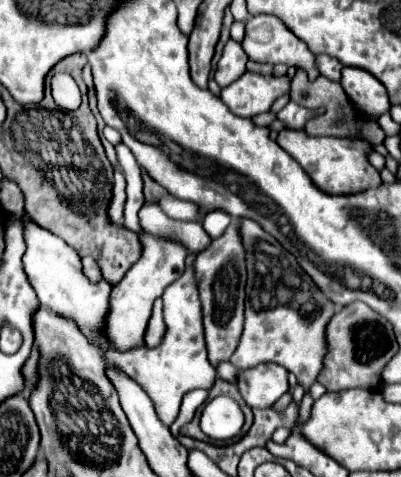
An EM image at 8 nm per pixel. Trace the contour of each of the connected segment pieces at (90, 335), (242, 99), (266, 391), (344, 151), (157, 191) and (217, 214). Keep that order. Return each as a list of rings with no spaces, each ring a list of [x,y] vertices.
[[[24,216],[26,222],[26,254],[24,254],[24,272],[28,276],[28,282],[38,294],[40,304],[56,312],[64,318],[72,318],[76,326],[80,326],[80,332],[98,348],[110,350],[112,344],[106,336],[106,318],[110,308],[110,290],[112,286],[106,280],[90,282],[82,272],[82,260],[76,254],[74,248],[70,248],[64,240],[50,234],[48,230],[36,226],[28,216]]]
[[[246,72],[242,78],[226,86],[220,98],[236,116],[256,116],[268,112],[274,100],[286,94],[288,88],[290,88],[288,76],[274,78]]]
[[[276,364],[242,370],[236,384],[250,408],[268,408],[290,388],[288,372]]]
[[[282,130],[278,134],[278,144],[296,162],[300,162],[302,168],[314,180],[314,184],[328,194],[360,192],[360,190],[378,186],[382,182],[378,170],[370,166],[370,162],[366,160],[366,154],[372,150],[372,146],[364,140],[348,140],[348,138],[334,138],[334,136],[308,136],[302,130]]]
[[[142,172],[142,178],[144,178],[144,196],[146,196],[146,202],[156,202],[158,196],[164,196],[166,190],[162,186],[158,186],[156,182],[152,182],[146,172]]]
[[[214,210],[214,212],[206,214],[206,218],[202,220],[202,226],[204,226],[206,234],[208,234],[212,240],[216,240],[216,238],[220,238],[220,236],[224,234],[224,230],[226,230],[226,226],[228,226],[230,222],[232,222],[232,218],[230,218],[228,214],[224,214],[224,212],[220,212],[220,210]]]

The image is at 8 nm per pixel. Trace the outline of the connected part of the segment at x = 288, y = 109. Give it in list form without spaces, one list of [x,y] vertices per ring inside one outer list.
[[[288,102],[284,108],[278,112],[278,120],[286,122],[290,128],[304,128],[304,124],[306,124],[306,120],[308,120],[308,118],[312,118],[312,116],[323,113],[323,108],[310,110],[302,108],[302,106],[296,102]]]

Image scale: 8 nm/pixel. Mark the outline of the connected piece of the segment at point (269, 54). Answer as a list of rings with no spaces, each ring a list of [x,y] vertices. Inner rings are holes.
[[[252,16],[246,22],[246,38],[242,42],[242,48],[244,48],[246,56],[254,62],[286,64],[286,66],[294,66],[296,70],[304,68],[304,72],[308,72],[308,76],[312,76],[312,80],[316,76],[320,76],[314,54],[308,52],[308,46],[302,44],[302,40],[296,38],[276,16]],[[260,26],[270,28],[268,42],[258,42],[258,40],[250,38],[250,32]]]

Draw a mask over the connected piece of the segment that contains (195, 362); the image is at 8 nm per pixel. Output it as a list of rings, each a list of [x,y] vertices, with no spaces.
[[[188,254],[184,274],[172,282],[162,300],[164,300],[164,320],[166,320],[166,334],[164,340],[156,348],[146,346],[137,347],[128,352],[106,352],[108,360],[122,368],[128,376],[132,376],[146,392],[152,396],[154,408],[158,412],[161,422],[170,426],[178,416],[182,396],[196,388],[212,388],[216,380],[216,370],[208,362],[206,356],[206,342],[204,342],[204,326],[202,326],[202,304],[198,296],[198,284],[194,278],[194,264],[196,254]]]

